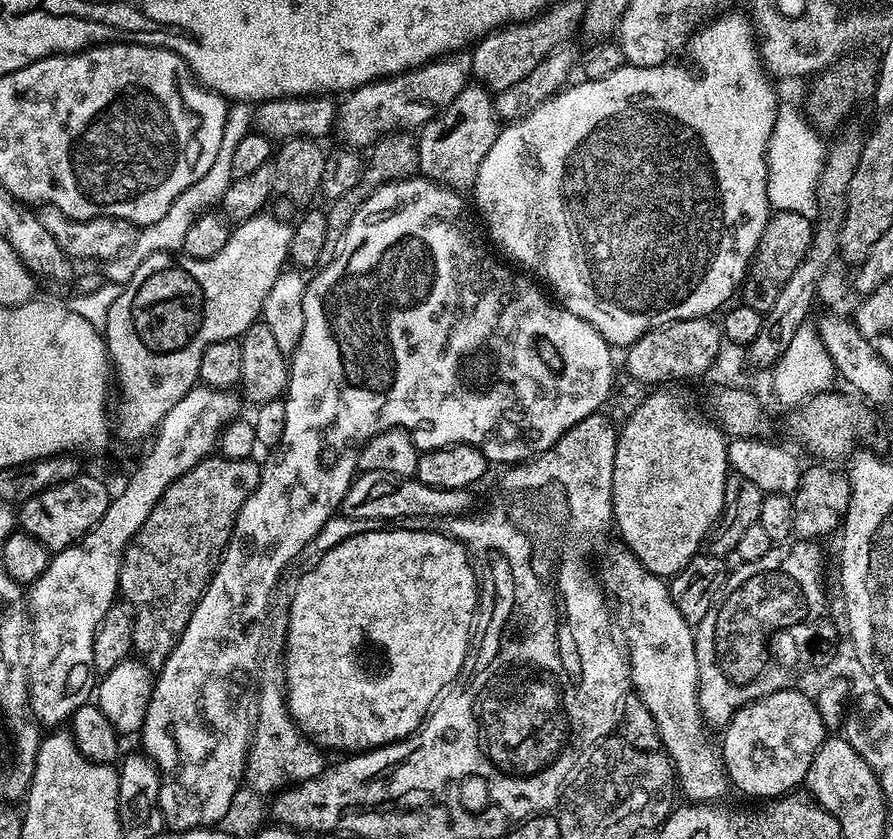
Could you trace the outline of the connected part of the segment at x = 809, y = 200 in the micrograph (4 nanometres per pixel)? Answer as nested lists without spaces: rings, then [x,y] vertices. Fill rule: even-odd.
[[[781,103],[768,139],[768,203],[775,211],[802,214],[815,221],[818,214],[816,187],[826,155],[825,141],[816,137],[817,129],[792,104]]]

